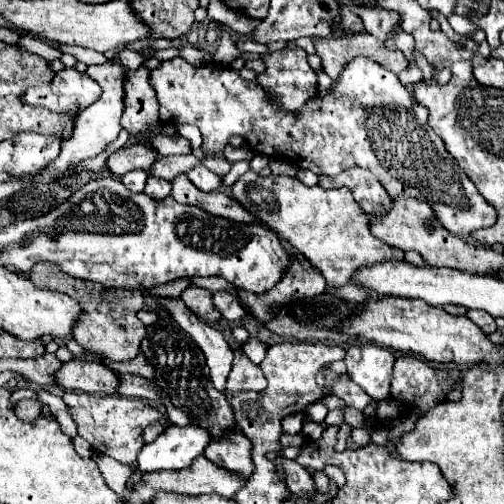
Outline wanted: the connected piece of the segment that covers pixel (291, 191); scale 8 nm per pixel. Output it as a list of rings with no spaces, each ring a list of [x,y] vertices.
[[[248,171],[232,185],[232,195],[258,221],[290,241],[290,245],[324,275],[330,287],[338,289],[350,283],[362,267],[404,259],[402,249],[372,235],[370,217],[356,203],[350,189],[322,189],[320,185],[306,187],[294,177],[258,177],[254,171]]]

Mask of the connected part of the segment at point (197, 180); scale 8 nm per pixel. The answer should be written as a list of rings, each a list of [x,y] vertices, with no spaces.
[[[196,165],[188,171],[188,179],[200,189],[200,191],[216,191],[222,183],[222,177],[216,177],[216,173],[212,173],[210,169],[206,169],[204,165]]]

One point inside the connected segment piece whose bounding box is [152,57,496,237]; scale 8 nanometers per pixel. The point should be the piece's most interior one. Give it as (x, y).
(370, 121)

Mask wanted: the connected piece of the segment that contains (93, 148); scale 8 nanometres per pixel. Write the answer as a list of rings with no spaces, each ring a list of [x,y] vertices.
[[[102,63],[88,65],[86,73],[100,83],[102,87],[102,95],[88,107],[82,109],[76,115],[74,121],[74,129],[72,135],[68,139],[64,139],[62,143],[62,151],[58,155],[58,159],[54,159],[46,169],[42,169],[40,175],[34,177],[34,183],[52,183],[62,179],[66,173],[74,171],[82,161],[86,161],[88,157],[96,157],[98,153],[102,153],[120,133],[120,113],[124,111],[122,107],[122,97],[124,97],[124,87],[122,87],[122,79],[124,79],[124,69],[118,63]]]

